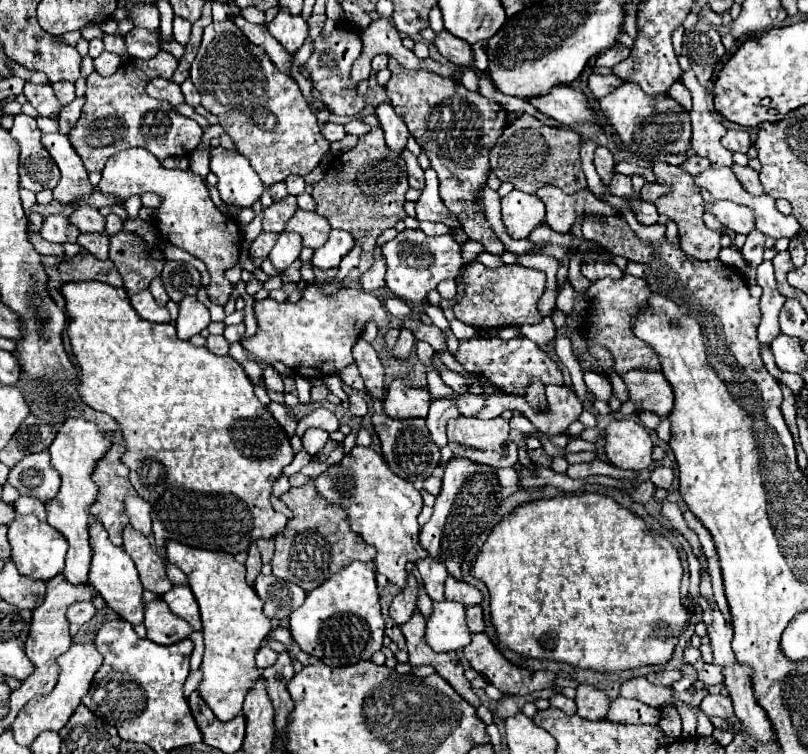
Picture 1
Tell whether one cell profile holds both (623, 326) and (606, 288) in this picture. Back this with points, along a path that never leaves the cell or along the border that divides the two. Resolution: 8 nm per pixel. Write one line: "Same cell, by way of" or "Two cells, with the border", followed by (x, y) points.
Same cell, by way of (605, 309)

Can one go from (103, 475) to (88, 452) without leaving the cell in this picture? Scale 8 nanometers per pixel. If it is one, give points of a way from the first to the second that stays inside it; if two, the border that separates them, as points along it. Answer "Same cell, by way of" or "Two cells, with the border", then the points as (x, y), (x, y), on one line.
Two cells, with the border (91, 517), (89, 507), (95, 502), (99, 494), (99, 486), (92, 478), (93, 471), (95, 471), (97, 463), (103, 459), (107, 451), (114, 445)

